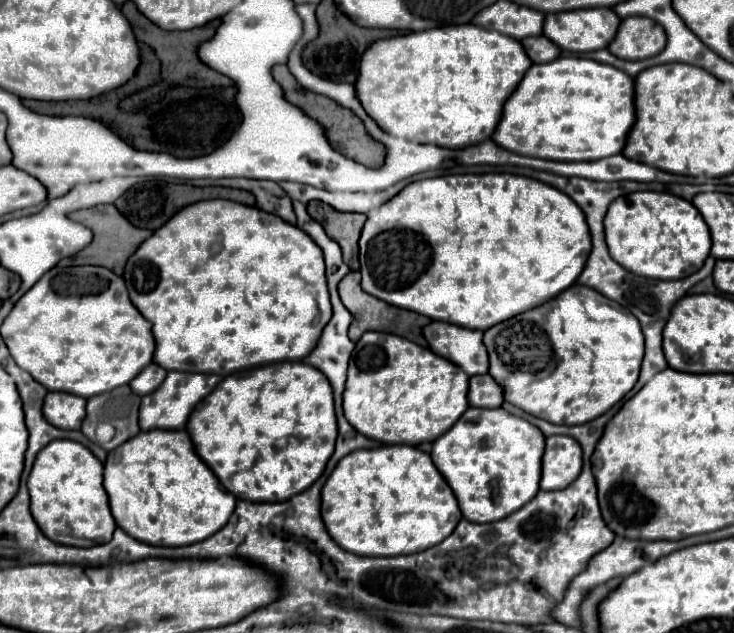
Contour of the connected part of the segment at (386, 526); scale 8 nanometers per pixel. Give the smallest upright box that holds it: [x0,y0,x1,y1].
[321,444,461,556]

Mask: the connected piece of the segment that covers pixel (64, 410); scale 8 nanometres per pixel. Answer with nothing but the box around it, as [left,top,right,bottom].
[43,392,85,430]

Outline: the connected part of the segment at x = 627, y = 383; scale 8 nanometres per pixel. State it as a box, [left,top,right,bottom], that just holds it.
[483,284,643,424]

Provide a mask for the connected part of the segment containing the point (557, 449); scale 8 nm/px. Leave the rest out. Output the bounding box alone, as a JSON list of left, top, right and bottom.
[539,436,581,490]

